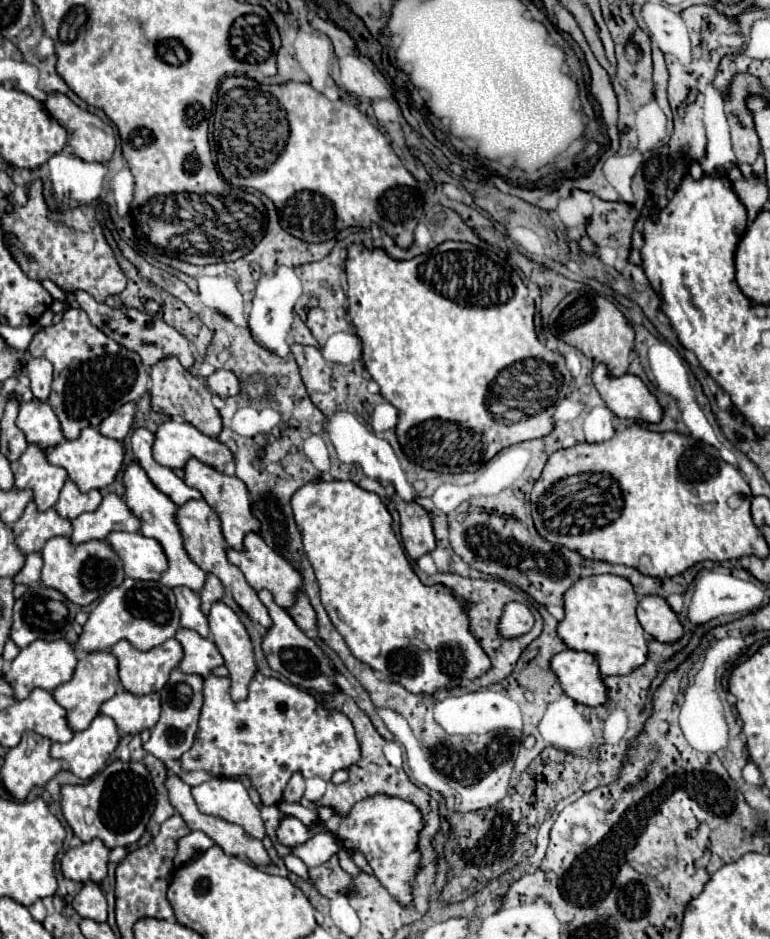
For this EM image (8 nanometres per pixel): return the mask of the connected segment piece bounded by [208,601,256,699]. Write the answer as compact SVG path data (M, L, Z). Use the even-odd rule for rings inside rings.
M216 601L210 607L208 623L210 623L210 639L218 647L220 655L224 659L224 667L230 671L230 681L232 681L230 695L232 695L232 699L244 699L244 695L248 695L248 683L256 673L256 663L254 663L254 651L252 651L250 637L244 629L242 621L238 619L238 615L228 605L224 605L222 601Z

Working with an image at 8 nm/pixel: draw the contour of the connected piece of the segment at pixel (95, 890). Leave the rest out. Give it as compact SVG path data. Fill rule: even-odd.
M84 883L80 893L74 897L72 907L80 917L86 917L98 923L106 921L106 897L102 895L96 883Z

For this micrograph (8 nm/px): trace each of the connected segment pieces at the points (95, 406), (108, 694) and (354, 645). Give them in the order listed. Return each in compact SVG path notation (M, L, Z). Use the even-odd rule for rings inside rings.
M68 309L58 325L50 325L36 333L28 351L32 357L44 357L54 365L54 383L48 403L56 413L66 439L78 439L84 427L98 427L112 411L120 409L124 403L134 403L140 399L148 387L148 371L140 363L140 357L126 347L120 347L114 339L108 339L80 309Z
M98 651L98 653L82 655L78 659L74 677L68 683L62 683L60 687L56 687L52 695L54 695L54 701L58 705L62 705L66 711L68 727L74 733L78 733L78 731L84 731L92 723L92 719L98 715L100 705L104 701L112 699L112 695L116 695L118 687L120 687L120 679L116 675L116 657L108 651Z
M312 481L312 483L306 483L302 485L294 495L292 495L292 511L294 511L294 521L298 525L298 531L302 535L302 547L304 547L304 553L314 569L314 575L318 579L318 585L320 585L320 599L322 599L322 605L330 617L330 621L334 623L334 627L340 631L340 635L344 637L346 645L350 647L352 655L356 655L356 659L360 659L362 663L370 665L372 669L376 671L382 671L384 675L388 675L394 683L400 683L404 689L408 689L410 693L434 693L436 689L440 687L460 687L460 685L466 685L470 683L472 679L484 675L484 671L488 671L488 667L492 665L488 655L484 655L484 649L476 643L476 639L472 639L472 633L468 631L468 615L464 615L464 601L462 599L456 599L446 587L440 587L440 585L422 585L418 575L414 573L400 541L396 539L394 531L392 531L392 515L388 513L386 505L380 501L380 497L376 493L370 493L370 491L364 491L360 489L356 483L352 481ZM416 643L424 643L428 649L420 649Z

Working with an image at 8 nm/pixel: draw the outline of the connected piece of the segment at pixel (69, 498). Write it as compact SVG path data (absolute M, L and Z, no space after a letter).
M66 481L62 491L60 491L60 497L54 505L54 509L58 511L60 517L64 519L76 519L80 513L86 513L86 511L94 511L102 501L102 495L100 491L88 491L88 493L80 493L80 489L72 483L72 481Z

